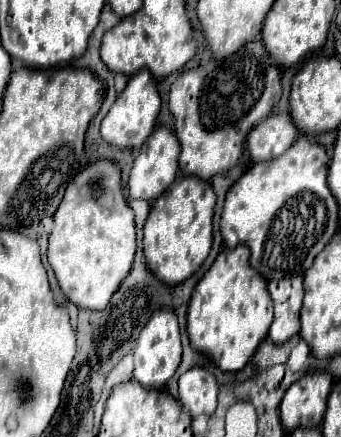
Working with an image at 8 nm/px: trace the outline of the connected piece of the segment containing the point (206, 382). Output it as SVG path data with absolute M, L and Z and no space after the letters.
M194 367L180 375L180 403L190 413L190 417L206 415L210 417L216 411L218 383L212 373L206 369Z

